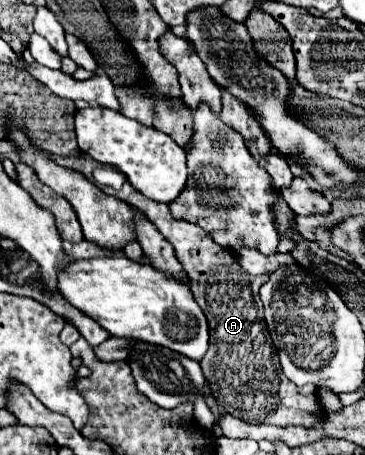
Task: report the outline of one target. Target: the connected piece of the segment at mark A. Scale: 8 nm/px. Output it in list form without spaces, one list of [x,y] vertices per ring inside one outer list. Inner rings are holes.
[[[147,199],[147,209],[141,211],[173,245],[175,255],[183,263],[189,277],[193,297],[207,317],[211,339],[209,349],[199,363],[207,383],[211,385],[211,395],[217,399],[221,409],[247,423],[311,427],[321,421],[323,409],[317,395],[299,393],[299,387],[281,373],[277,349],[273,341],[269,341],[259,299],[259,287],[269,279],[269,275],[249,275],[229,249],[217,245],[201,227],[175,219],[167,205],[163,205],[161,213],[161,203],[157,203],[155,209],[155,203]]]

